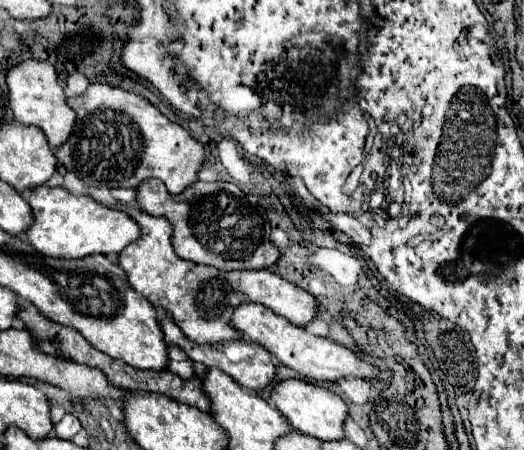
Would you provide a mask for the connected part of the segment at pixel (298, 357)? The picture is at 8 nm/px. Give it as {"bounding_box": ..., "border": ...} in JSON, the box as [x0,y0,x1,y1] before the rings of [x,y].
{"bounding_box":[229,303,379,381],"border":[[[241,303],[233,309],[233,315],[229,319],[229,325],[237,329],[243,337],[249,341],[259,343],[265,347],[281,365],[297,371],[303,377],[315,379],[315,381],[337,381],[343,377],[361,377],[361,379],[379,379],[379,373],[373,365],[367,365],[361,361],[353,351],[347,347],[333,343],[323,337],[315,337],[307,333],[303,327],[297,327],[283,317],[277,317],[273,311],[265,309],[257,303]]]}

